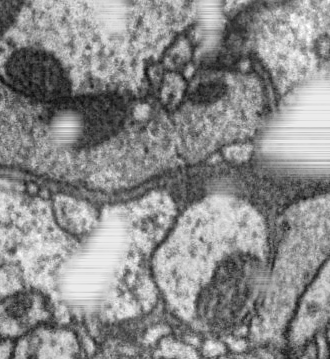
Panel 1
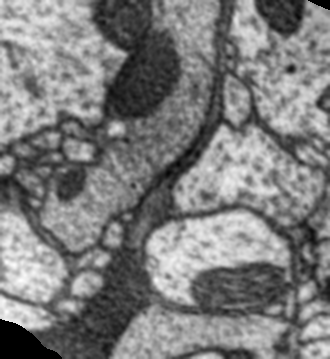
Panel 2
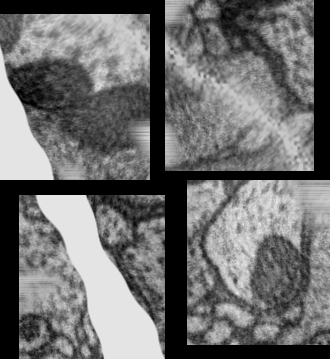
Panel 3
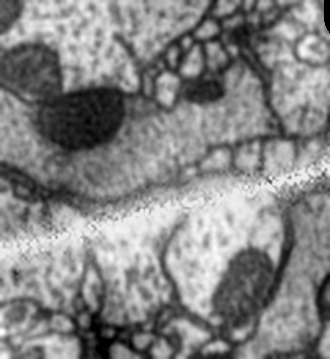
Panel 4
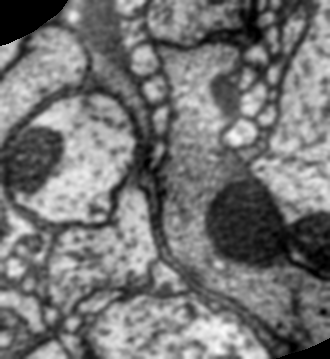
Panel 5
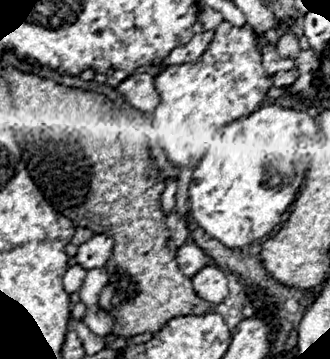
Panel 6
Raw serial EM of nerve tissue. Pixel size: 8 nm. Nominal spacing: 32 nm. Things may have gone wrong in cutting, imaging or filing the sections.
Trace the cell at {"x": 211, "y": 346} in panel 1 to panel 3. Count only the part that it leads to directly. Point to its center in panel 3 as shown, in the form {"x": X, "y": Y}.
{"x": 264, "y": 333}

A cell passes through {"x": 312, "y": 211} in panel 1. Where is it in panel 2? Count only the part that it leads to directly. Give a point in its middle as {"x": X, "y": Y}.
{"x": 155, "y": 334}

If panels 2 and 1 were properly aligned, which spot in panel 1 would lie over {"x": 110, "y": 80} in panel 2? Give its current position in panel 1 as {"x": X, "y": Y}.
{"x": 102, "y": 87}

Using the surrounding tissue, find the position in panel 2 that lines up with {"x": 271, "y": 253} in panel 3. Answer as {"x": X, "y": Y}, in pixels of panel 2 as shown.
{"x": 213, "y": 281}

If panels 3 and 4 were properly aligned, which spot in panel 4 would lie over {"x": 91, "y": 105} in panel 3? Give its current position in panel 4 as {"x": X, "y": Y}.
{"x": 59, "y": 106}

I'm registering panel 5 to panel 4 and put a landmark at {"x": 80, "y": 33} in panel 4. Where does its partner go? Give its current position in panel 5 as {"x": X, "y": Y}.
{"x": 329, "y": 189}

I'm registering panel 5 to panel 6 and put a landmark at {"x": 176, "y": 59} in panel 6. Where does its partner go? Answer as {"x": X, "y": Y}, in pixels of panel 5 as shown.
{"x": 123, "y": 294}

